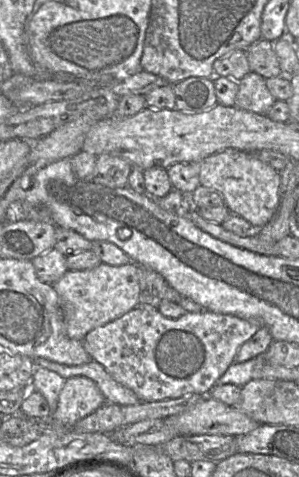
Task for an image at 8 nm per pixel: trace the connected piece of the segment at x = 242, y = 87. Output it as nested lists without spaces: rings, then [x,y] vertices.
[[[250,71],[237,83],[238,92],[234,106],[240,109],[266,114],[276,100],[269,92],[265,78],[255,72]]]

